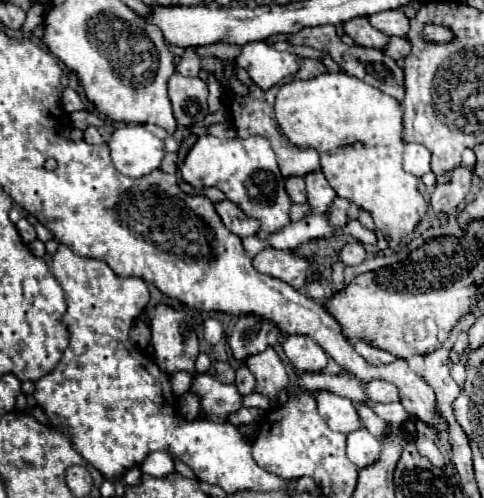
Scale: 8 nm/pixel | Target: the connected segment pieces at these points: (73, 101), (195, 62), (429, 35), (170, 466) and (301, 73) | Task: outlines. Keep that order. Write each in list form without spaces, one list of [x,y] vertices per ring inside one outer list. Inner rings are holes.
[[[66,86],[66,88],[62,88],[60,106],[62,106],[62,110],[64,110],[66,114],[72,114],[72,112],[76,112],[76,110],[82,110],[82,100],[80,100],[80,96],[78,96],[76,90],[72,90],[70,86]]]
[[[194,48],[185,49],[184,56],[182,56],[182,60],[180,60],[176,70],[182,76],[192,76],[192,78],[196,78],[200,74],[200,58],[196,56]]]
[[[424,24],[422,38],[424,38],[424,42],[430,42],[430,44],[446,44],[446,42],[454,40],[454,32],[448,26]]]
[[[152,452],[144,460],[140,470],[144,474],[148,474],[148,476],[154,476],[154,478],[166,478],[166,476],[170,476],[174,472],[174,462],[166,452]]]
[[[306,58],[304,64],[302,64],[302,68],[294,74],[294,78],[296,78],[296,80],[310,80],[310,78],[314,78],[314,76],[318,76],[318,74],[324,74],[324,72],[326,72],[326,66],[324,66],[322,62]]]

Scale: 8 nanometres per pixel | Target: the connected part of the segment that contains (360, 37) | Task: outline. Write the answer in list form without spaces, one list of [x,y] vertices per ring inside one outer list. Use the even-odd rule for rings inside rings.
[[[366,16],[352,18],[352,20],[344,22],[344,34],[348,34],[358,46],[366,46],[366,48],[378,48],[380,50],[388,42],[388,36],[378,32],[376,28],[372,28]]]

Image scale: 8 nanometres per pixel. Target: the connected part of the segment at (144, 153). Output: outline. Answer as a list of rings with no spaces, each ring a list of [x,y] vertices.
[[[126,124],[116,128],[108,146],[114,168],[130,178],[140,178],[158,170],[166,154],[164,142],[142,124]]]

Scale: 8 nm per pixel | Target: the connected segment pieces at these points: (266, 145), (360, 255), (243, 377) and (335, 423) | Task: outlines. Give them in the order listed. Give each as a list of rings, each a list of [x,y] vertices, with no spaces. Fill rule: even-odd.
[[[200,136],[198,142],[186,156],[182,170],[184,182],[192,188],[208,188],[214,186],[226,194],[230,202],[242,208],[248,218],[260,222],[260,230],[256,236],[266,240],[272,232],[288,226],[292,200],[284,188],[284,176],[280,174],[276,154],[266,136],[248,136],[248,138],[216,138],[216,136]]]
[[[348,244],[348,246],[344,246],[342,252],[340,252],[340,260],[342,260],[346,266],[356,266],[356,264],[360,264],[364,258],[366,258],[366,252],[364,252],[364,246],[362,246],[362,244]]]
[[[240,366],[236,370],[236,388],[242,396],[248,396],[254,392],[256,380],[254,380],[254,374],[248,370],[248,366]]]
[[[314,390],[312,396],[318,404],[318,414],[326,420],[326,424],[342,434],[350,434],[362,426],[358,412],[350,400],[338,396],[328,390]]]

